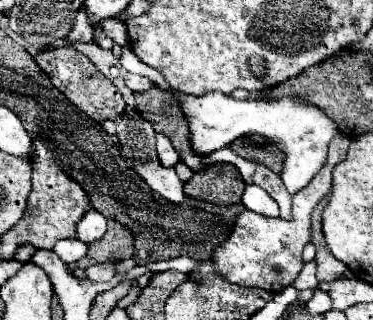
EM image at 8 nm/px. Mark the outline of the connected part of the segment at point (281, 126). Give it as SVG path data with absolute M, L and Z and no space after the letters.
M177 92L181 108L185 118L189 120L191 128L191 144L197 154L209 154L211 150L219 150L227 144L231 144L239 136L259 134L267 138L269 142L281 142L283 154L285 154L285 168L281 172L283 184L289 194L295 194L297 190L305 188L311 178L321 170L321 166L327 160L327 148L329 142L335 138L337 124L321 112L315 104L309 104L303 98L247 98L247 100L235 100L233 96L211 92L205 96L191 96Z

